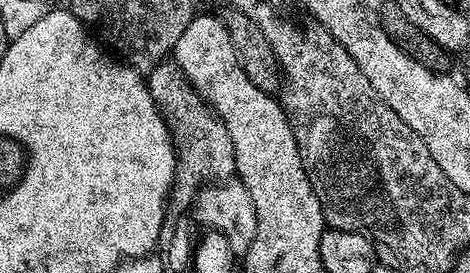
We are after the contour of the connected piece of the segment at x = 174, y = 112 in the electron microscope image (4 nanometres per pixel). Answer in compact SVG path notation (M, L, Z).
M175 61L160 62L148 72L146 81L152 99L160 107L160 113L168 125L173 145L176 147L176 172L169 194L169 209L171 213L180 214L193 207L197 194L205 182L214 179L227 182L235 177L234 144L224 122L213 113Z

